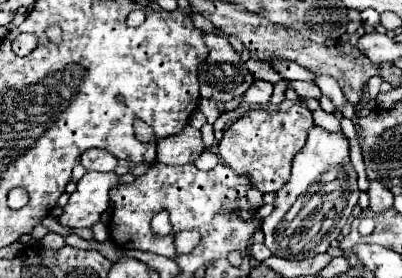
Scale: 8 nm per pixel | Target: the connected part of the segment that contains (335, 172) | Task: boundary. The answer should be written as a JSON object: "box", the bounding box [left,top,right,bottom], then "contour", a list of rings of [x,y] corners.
{"box":[262,126,360,260],"contour":[[[312,126],[304,148],[292,160],[290,180],[276,192],[272,214],[262,220],[264,244],[274,256],[290,260],[326,252],[330,242],[340,236],[352,208],[358,204],[358,196],[360,190],[350,164],[348,138],[342,132]]]}

